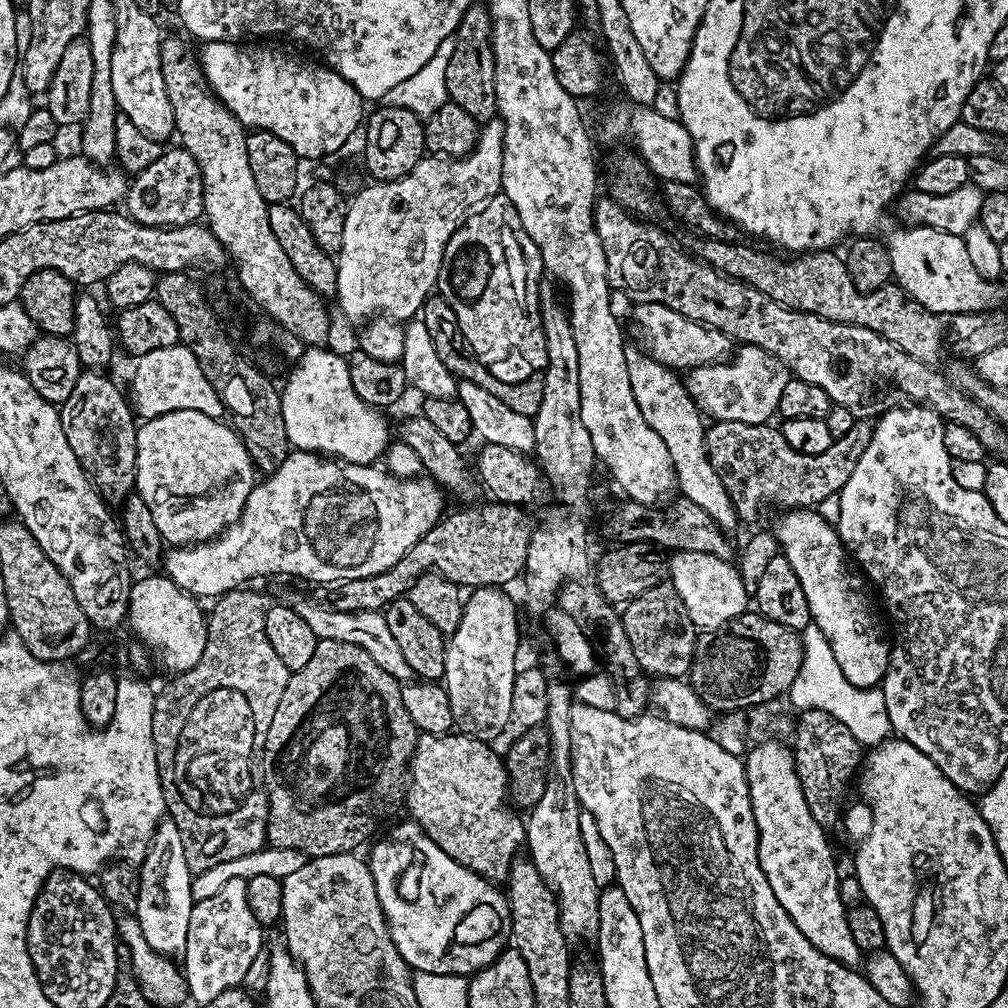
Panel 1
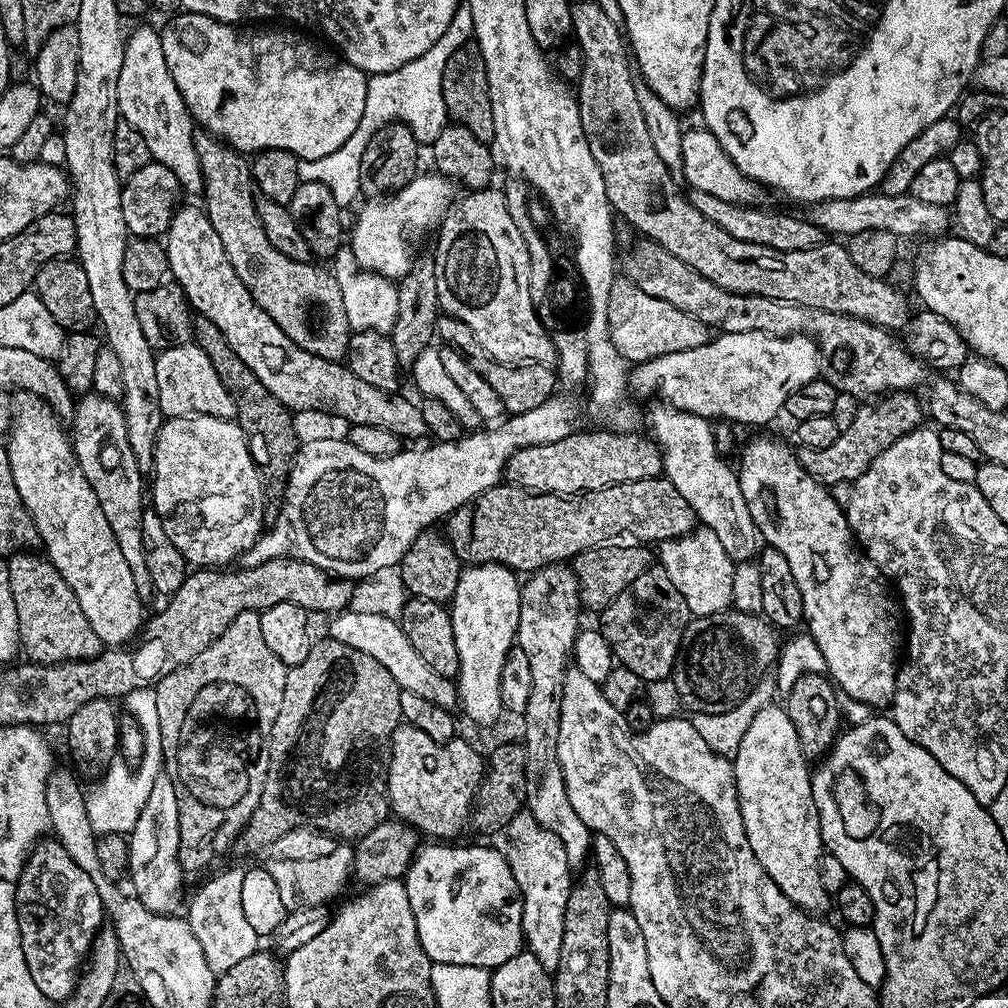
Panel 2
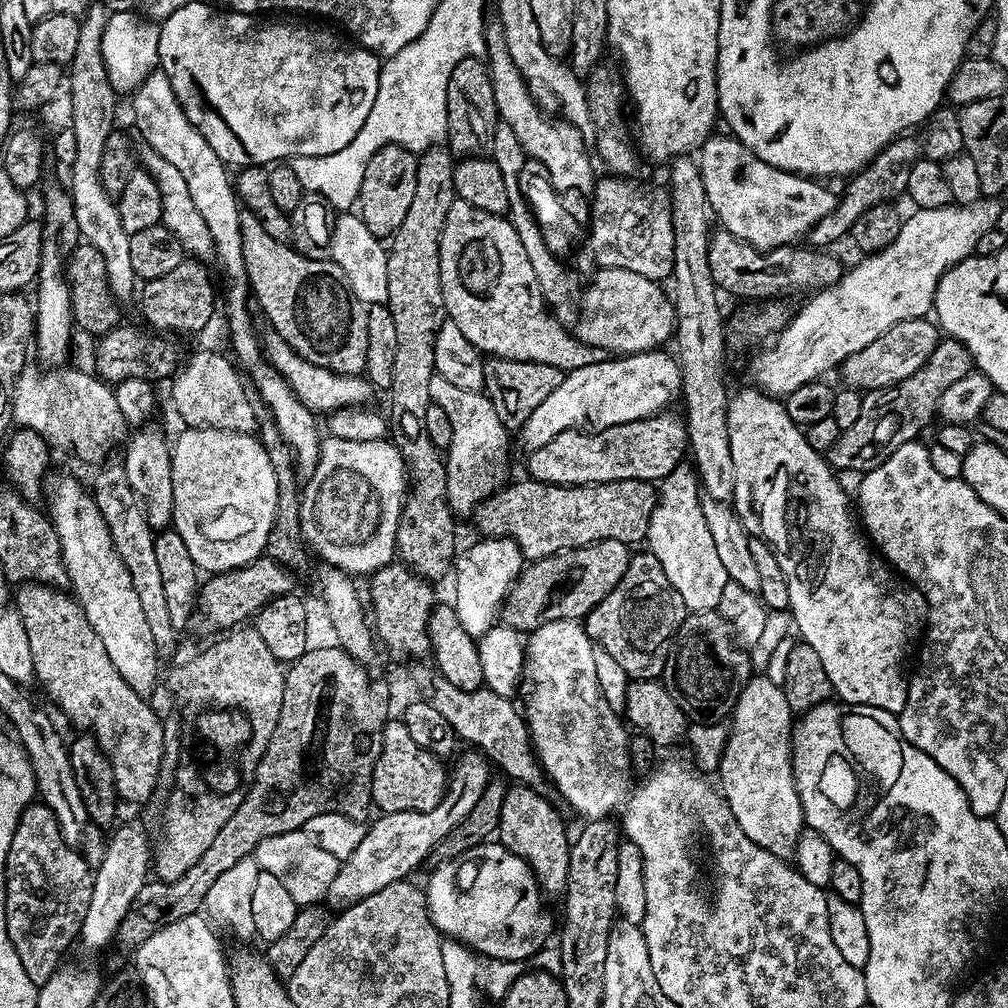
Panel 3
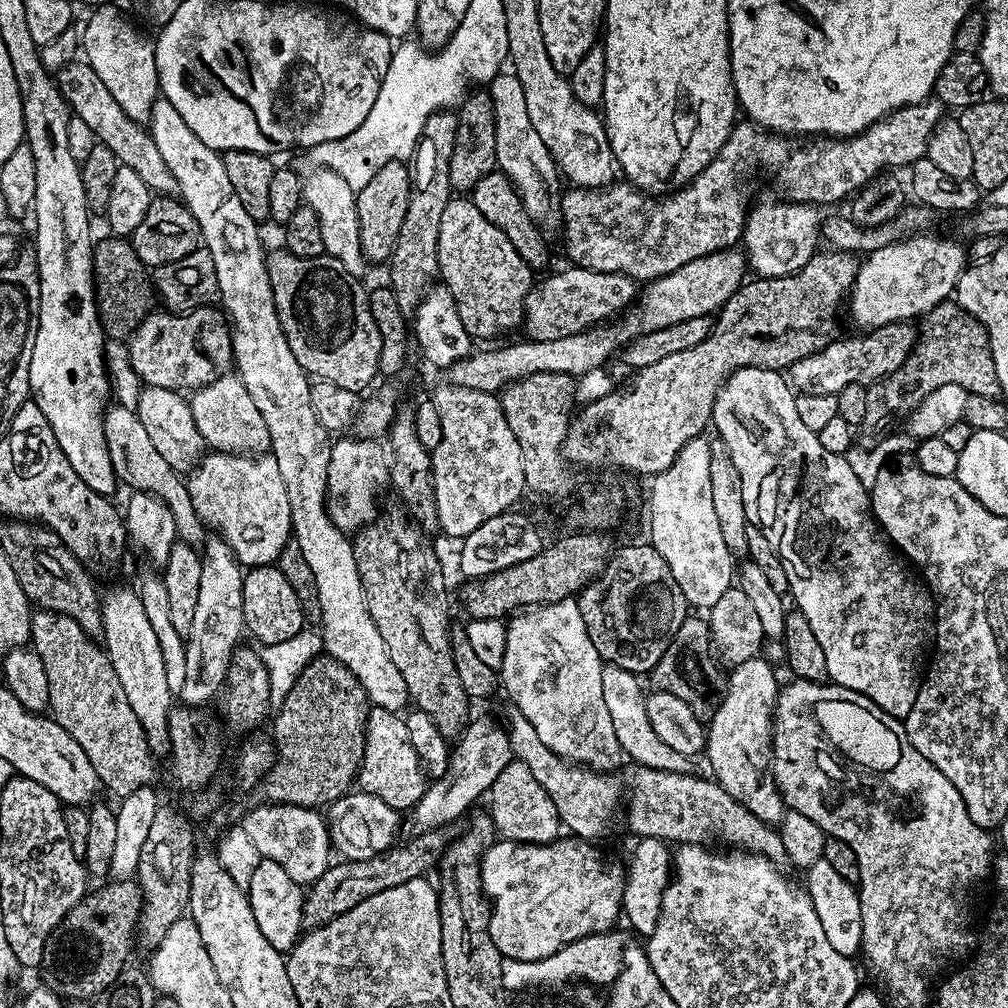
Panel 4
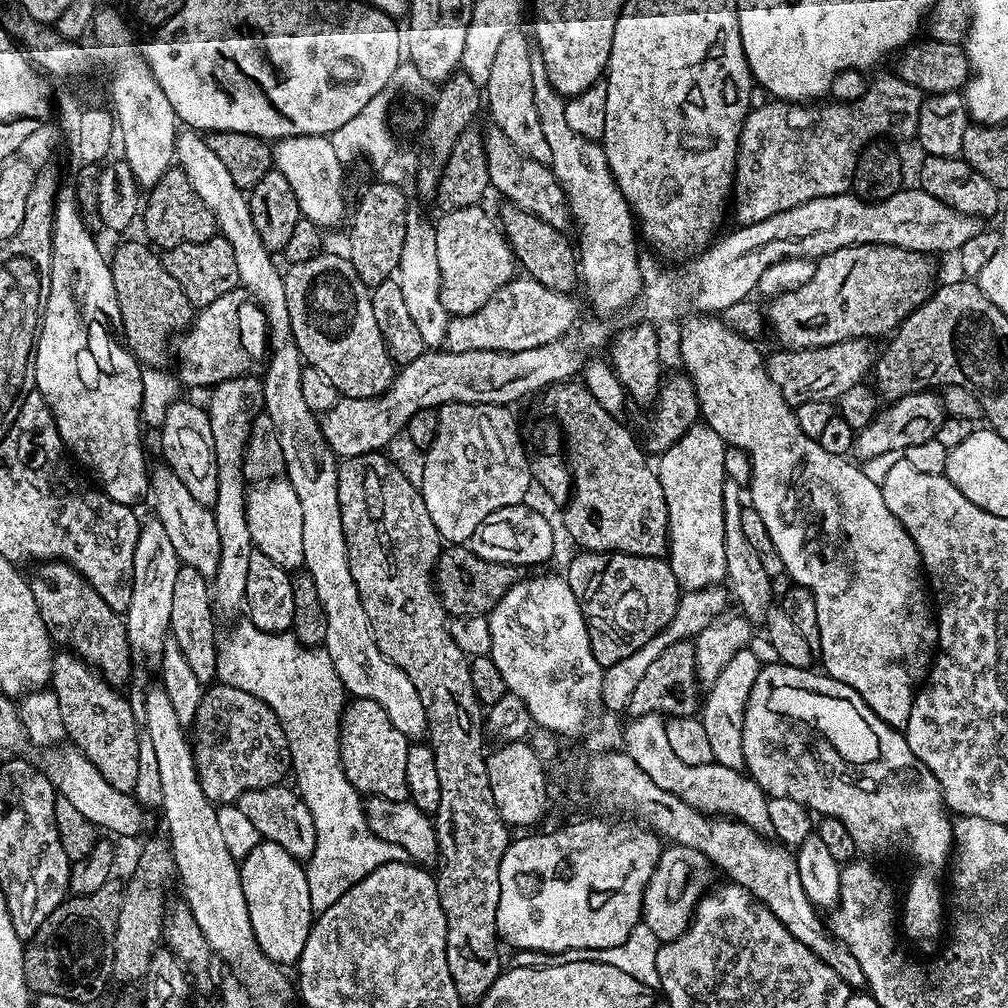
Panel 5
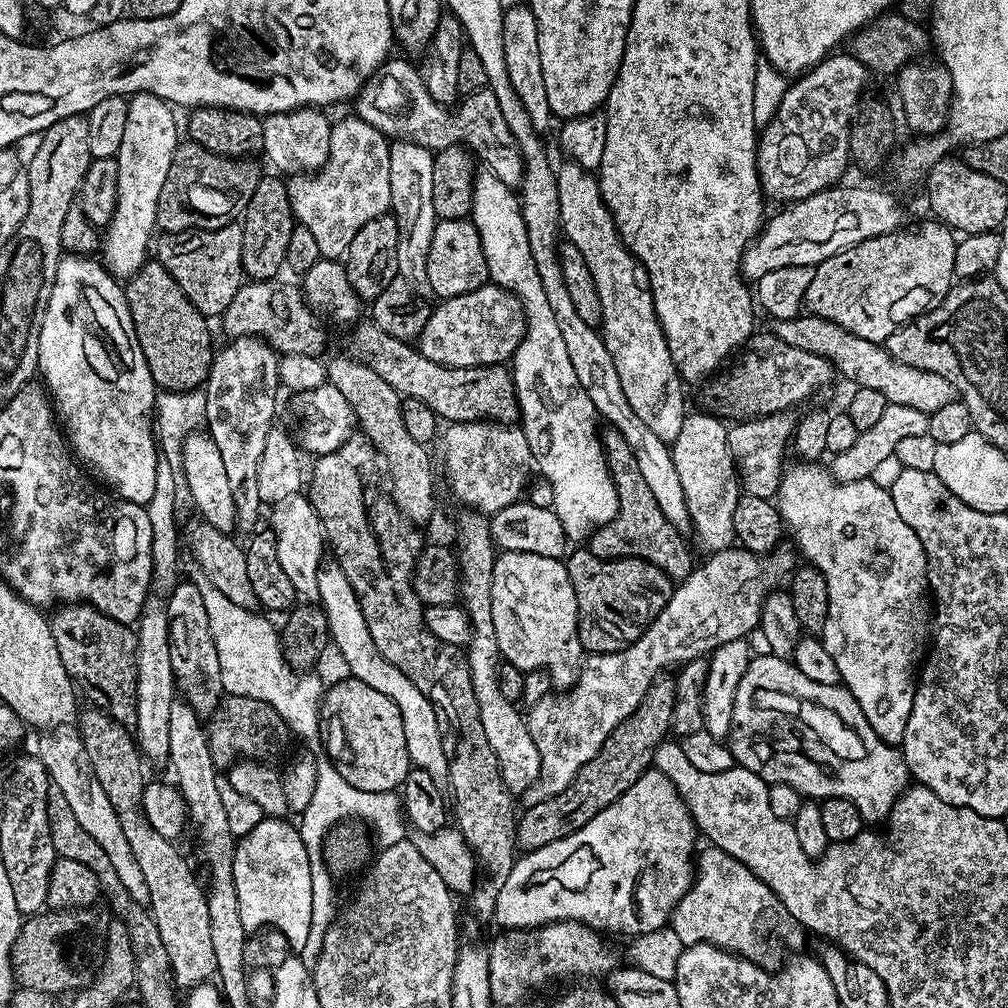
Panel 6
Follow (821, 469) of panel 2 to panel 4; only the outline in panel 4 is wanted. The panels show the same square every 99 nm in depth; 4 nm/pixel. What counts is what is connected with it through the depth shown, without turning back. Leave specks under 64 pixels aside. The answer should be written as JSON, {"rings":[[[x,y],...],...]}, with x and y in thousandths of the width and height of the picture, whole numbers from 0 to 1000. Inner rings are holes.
{"rings":[[[938,300],[918,310],[915,320],[911,325],[909,341],[897,362],[887,367],[887,371],[860,382],[859,415],[855,415],[851,422],[851,440],[856,444],[868,443],[873,436],[886,428],[885,421],[892,417],[894,420],[909,406],[911,399],[915,399],[919,391],[931,387],[931,383],[945,381],[954,383],[962,391],[992,393],[982,335],[974,319],[970,319],[960,310],[955,310],[951,302]]]}

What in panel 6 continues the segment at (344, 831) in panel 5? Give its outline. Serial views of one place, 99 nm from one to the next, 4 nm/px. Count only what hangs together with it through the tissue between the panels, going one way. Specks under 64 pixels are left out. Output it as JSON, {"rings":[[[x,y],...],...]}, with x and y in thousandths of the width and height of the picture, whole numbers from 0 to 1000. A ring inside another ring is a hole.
{"rings":[[[200,569],[195,570],[192,577],[196,585],[200,585],[200,597],[204,597],[204,610],[208,612],[208,629],[216,645],[216,661],[220,661],[223,688],[258,693],[283,713],[291,731],[310,734],[313,730],[314,733],[319,726],[317,699],[323,686],[322,676],[310,671],[313,669],[299,669],[286,660],[275,620],[270,620],[265,610],[228,597],[228,593]],[[327,756],[314,757],[313,763],[315,764],[315,776],[312,780],[312,792],[308,792],[308,797],[304,800],[304,804],[298,808],[296,815],[298,830],[301,833],[301,838],[304,839],[305,850],[308,853],[309,865],[308,924],[307,930],[304,931],[304,938],[296,947],[298,953],[307,963],[314,958],[314,950],[317,949],[322,929],[333,912],[335,904],[330,866],[321,852],[321,838],[326,827],[335,818],[345,814],[343,813],[347,811],[362,810],[376,840],[391,839],[403,831],[403,825],[401,825],[403,811],[399,805],[398,791],[393,786],[355,784],[355,780],[347,780],[347,776],[343,776],[343,772],[339,772],[339,768],[335,768],[335,764]]]}

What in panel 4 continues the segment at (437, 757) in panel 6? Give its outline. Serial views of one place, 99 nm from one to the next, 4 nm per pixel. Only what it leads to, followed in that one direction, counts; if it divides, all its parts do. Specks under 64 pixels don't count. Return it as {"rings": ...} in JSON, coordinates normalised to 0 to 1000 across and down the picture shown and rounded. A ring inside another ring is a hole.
{"rings":[[[157,97],[153,101],[149,130],[153,141],[157,145],[157,153],[161,153],[162,159],[165,160],[165,165],[169,165],[169,173],[173,173],[177,184],[178,197],[187,205],[188,212],[192,212],[192,216],[196,220],[201,245],[205,246],[206,250],[212,256],[212,268],[216,272],[216,298],[220,303],[221,309],[224,311],[225,316],[228,318],[228,336],[230,339],[232,365],[239,379],[244,383],[244,387],[248,387],[248,395],[252,395],[252,403],[256,403],[257,409],[260,410],[260,415],[264,418],[265,425],[268,426],[268,435],[270,436],[268,451],[276,458],[276,467],[280,470],[280,478],[284,478],[284,494],[288,494],[290,532],[292,533],[292,538],[296,542],[296,546],[300,546],[300,554],[304,554],[305,560],[308,561],[308,565],[312,569],[312,577],[315,577],[315,597],[317,598],[316,618],[318,620],[321,619],[321,623],[319,622],[321,647],[326,651],[330,651],[335,657],[339,657],[339,661],[343,661],[343,665],[347,665],[347,669],[351,669],[351,673],[355,673],[355,677],[359,677],[359,685],[363,685],[366,695],[368,695],[372,701],[382,702],[394,708],[400,707],[407,698],[403,676],[399,673],[398,666],[396,666],[394,662],[391,661],[391,657],[388,656],[387,648],[383,643],[383,637],[379,637],[379,629],[375,629],[375,621],[371,621],[371,613],[367,613],[367,607],[363,603],[359,577],[357,576],[355,562],[351,554],[351,546],[349,545],[349,536],[346,535],[342,529],[338,528],[336,524],[333,524],[331,518],[325,513],[325,467],[327,466],[327,450],[329,449],[330,438],[327,436],[327,430],[319,423],[319,419],[315,419],[315,414],[312,412],[312,403],[308,403],[308,387],[310,386],[308,374],[296,359],[296,355],[292,355],[292,347],[288,347],[288,339],[284,339],[284,331],[280,327],[280,319],[276,315],[276,308],[272,300],[272,288],[268,284],[268,276],[266,275],[264,249],[262,250],[261,244],[258,243],[258,230],[254,227],[257,226],[255,219],[250,218],[248,212],[244,212],[239,198],[236,197],[236,192],[232,192],[232,185],[228,185],[228,176],[224,174],[224,165],[222,164],[219,152],[212,150],[211,147],[205,147],[196,137],[196,133],[192,133],[192,129],[188,129],[188,125],[185,125],[181,113],[177,113],[177,109],[173,109],[173,105],[169,105],[167,99]]]}

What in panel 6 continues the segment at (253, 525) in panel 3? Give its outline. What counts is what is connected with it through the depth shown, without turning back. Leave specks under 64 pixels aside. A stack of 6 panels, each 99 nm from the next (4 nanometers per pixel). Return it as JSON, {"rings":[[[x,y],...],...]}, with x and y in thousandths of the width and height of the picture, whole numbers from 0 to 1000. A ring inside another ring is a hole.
{"rings":[[[295,490],[269,501],[268,508],[270,508],[268,527],[274,535],[276,558],[280,558],[284,573],[292,577],[295,592],[306,597],[313,596],[315,592],[315,569],[323,556],[321,553],[323,533],[309,495],[305,491]]]}

